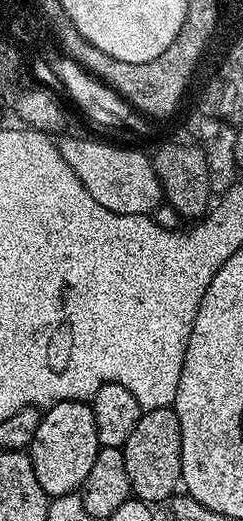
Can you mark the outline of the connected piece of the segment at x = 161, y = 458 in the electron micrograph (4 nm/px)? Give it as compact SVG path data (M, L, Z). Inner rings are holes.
M146 409L142 412L131 439L123 446L127 479L130 481L132 496L146 503L168 502L181 485L181 428L177 412L168 409Z

